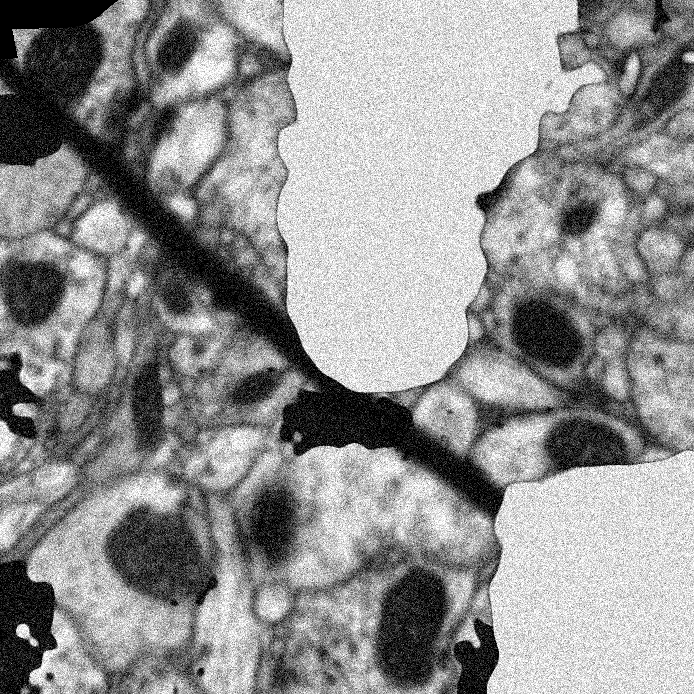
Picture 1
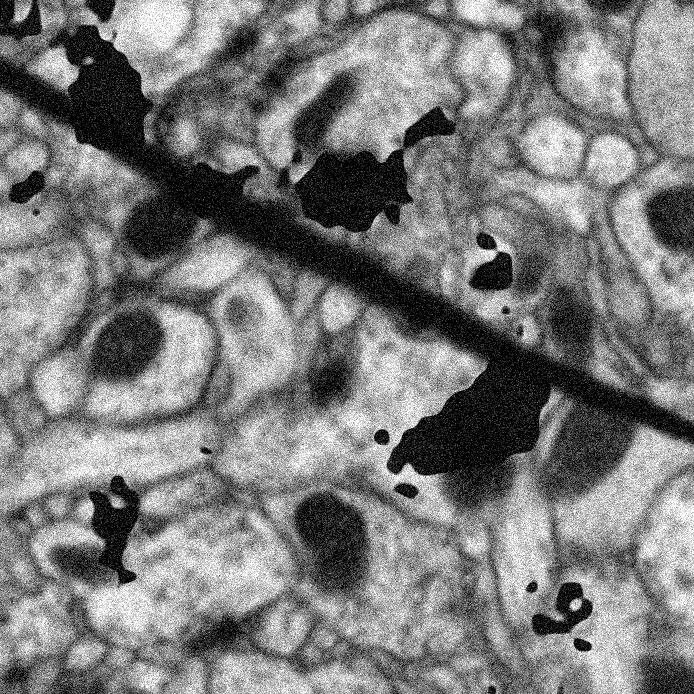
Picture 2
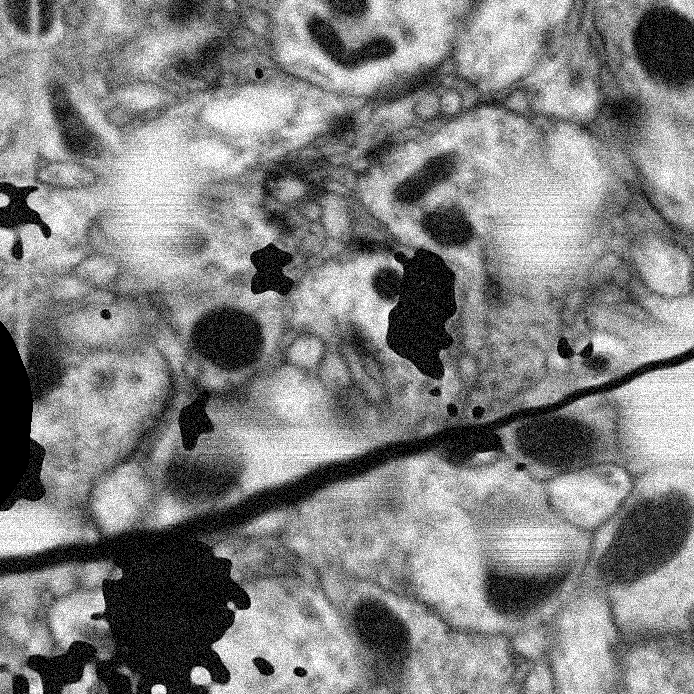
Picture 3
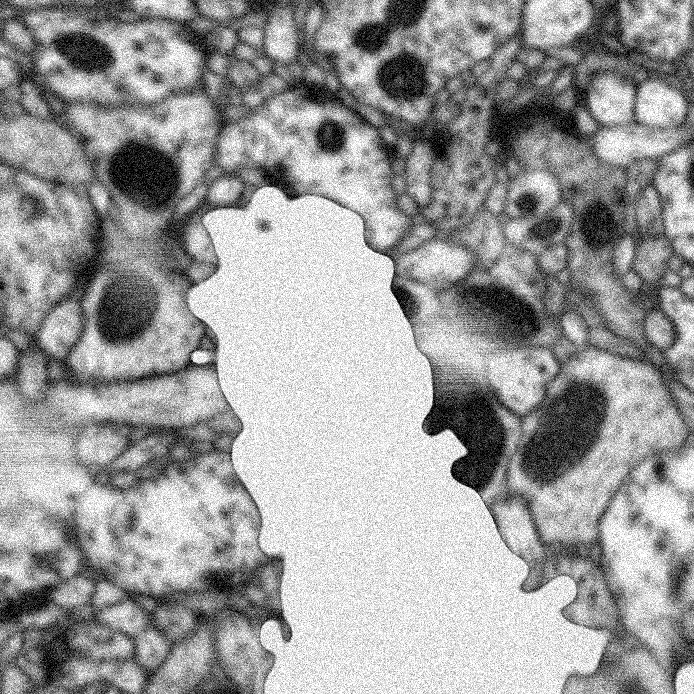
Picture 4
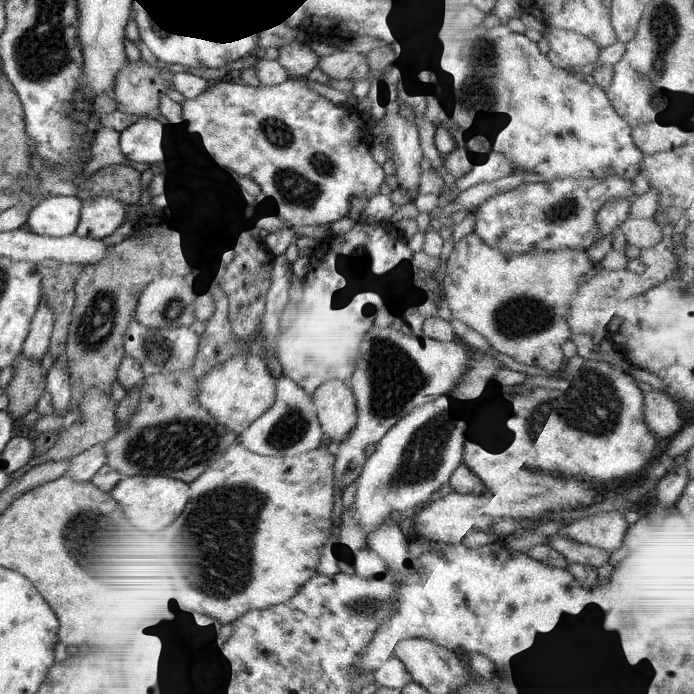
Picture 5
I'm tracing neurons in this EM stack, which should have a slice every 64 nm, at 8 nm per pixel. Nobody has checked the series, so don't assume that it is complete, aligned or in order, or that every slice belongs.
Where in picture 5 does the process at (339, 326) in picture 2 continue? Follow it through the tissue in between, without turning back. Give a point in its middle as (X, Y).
(336, 408)

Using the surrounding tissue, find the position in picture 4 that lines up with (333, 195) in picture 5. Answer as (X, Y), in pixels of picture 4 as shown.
(362, 73)

